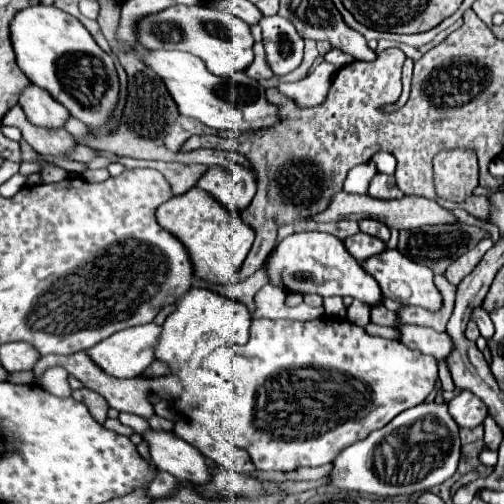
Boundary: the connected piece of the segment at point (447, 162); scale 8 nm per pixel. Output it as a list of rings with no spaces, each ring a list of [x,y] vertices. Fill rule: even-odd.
[[[471,149],[441,151],[433,159],[433,169],[435,169],[435,191],[439,197],[449,201],[465,201],[479,183],[477,157]]]

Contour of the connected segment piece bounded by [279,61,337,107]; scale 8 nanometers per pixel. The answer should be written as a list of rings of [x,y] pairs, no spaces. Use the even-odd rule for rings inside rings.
[[[323,61],[315,67],[315,71],[297,81],[297,83],[279,83],[279,93],[283,93],[285,97],[293,99],[295,103],[299,103],[301,107],[315,107],[321,105],[329,93],[329,85],[333,81],[337,73],[337,67]]]

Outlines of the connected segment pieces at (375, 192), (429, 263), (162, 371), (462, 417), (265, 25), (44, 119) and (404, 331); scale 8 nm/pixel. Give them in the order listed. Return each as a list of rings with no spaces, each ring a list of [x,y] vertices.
[[[375,173],[375,177],[369,181],[367,195],[375,199],[401,199],[403,193],[395,183],[395,175],[385,175],[385,173]]]
[[[425,225],[425,227],[417,227],[417,229],[403,229],[399,231],[399,245],[397,249],[409,257],[415,263],[421,263],[425,267],[429,267],[433,273],[445,273],[445,269],[459,259],[463,253],[467,253],[469,249],[473,249],[481,239],[489,237],[489,233],[481,227],[471,227],[471,225]]]
[[[155,361],[142,373],[142,375],[145,377],[158,377],[167,375],[168,370],[170,370],[168,365],[165,365],[165,363],[161,361]]]
[[[461,391],[459,395],[455,395],[449,401],[449,413],[455,419],[455,423],[459,427],[477,427],[479,423],[485,421],[487,417],[487,407],[483,401],[479,401],[479,397],[475,397],[469,391]]]
[[[273,15],[261,19],[261,29],[267,61],[273,73],[287,75],[295,71],[303,61],[303,39],[293,29],[293,25],[289,25],[289,21],[283,21],[283,17]]]
[[[33,83],[23,89],[19,97],[19,105],[23,107],[29,121],[33,121],[39,127],[47,127],[47,129],[63,127],[65,119],[69,117],[67,109],[59,101],[53,101],[53,97],[45,89]]]
[[[401,323],[401,325],[395,325],[399,335],[401,335],[401,343],[411,347],[411,349],[417,349],[417,351],[423,351],[423,353],[429,353],[437,359],[445,359],[449,355],[449,337],[447,333],[437,333],[435,329],[429,329],[429,327],[421,327],[421,325],[407,325],[407,323]]]

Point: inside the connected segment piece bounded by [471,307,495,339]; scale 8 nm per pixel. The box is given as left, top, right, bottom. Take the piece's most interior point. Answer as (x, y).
(481, 317)

